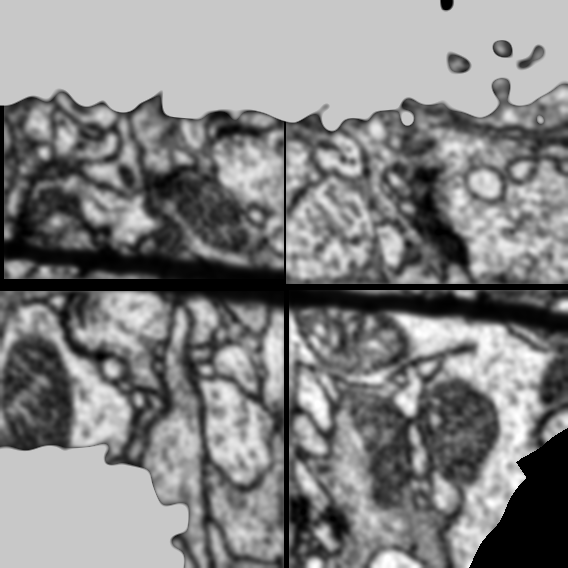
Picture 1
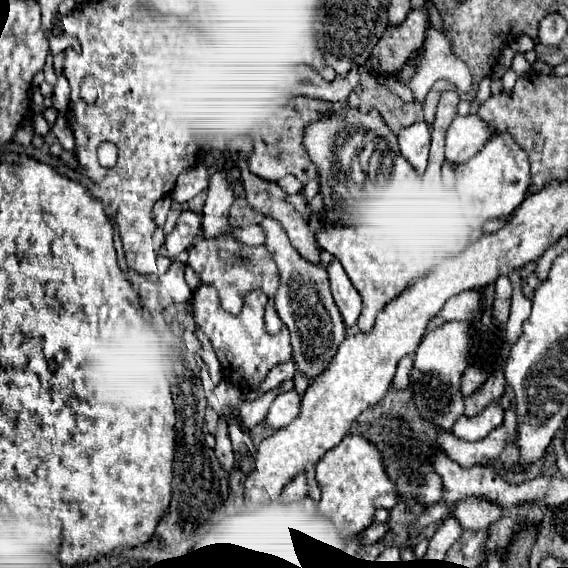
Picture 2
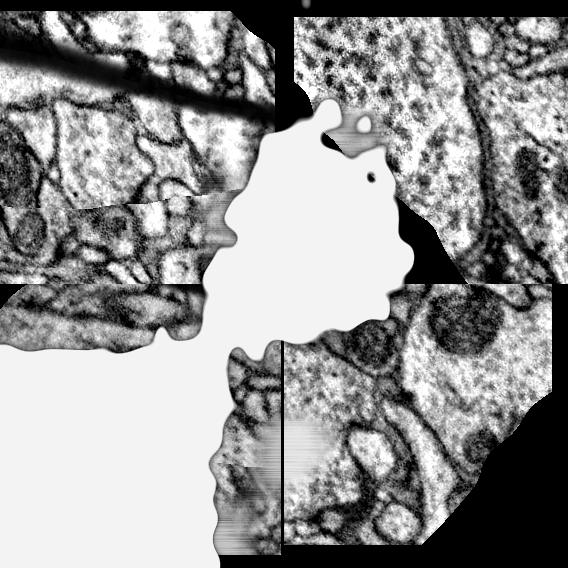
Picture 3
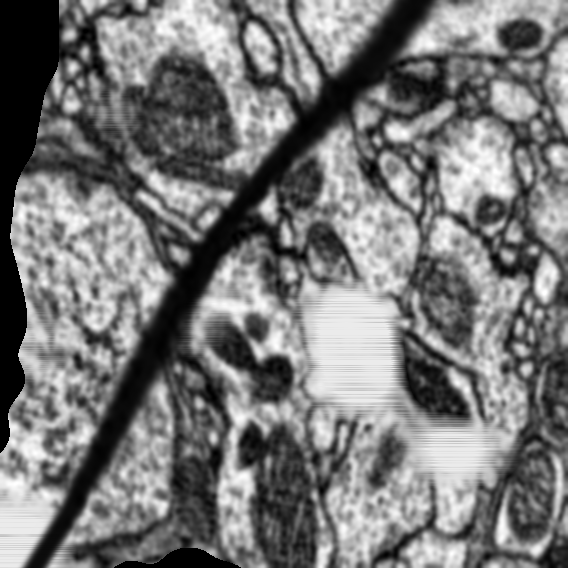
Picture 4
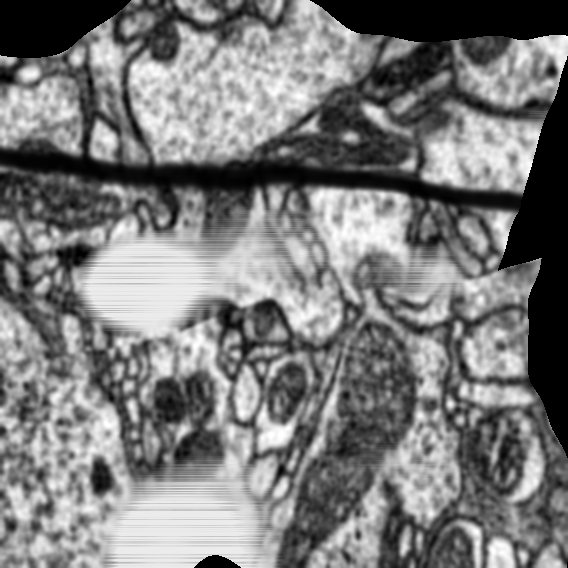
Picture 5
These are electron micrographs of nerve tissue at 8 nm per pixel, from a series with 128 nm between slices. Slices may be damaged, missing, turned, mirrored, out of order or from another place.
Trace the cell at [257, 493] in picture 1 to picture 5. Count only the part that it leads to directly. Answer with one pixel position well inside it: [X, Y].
[482, 287]

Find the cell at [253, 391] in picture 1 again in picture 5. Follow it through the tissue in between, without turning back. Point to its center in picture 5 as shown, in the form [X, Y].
[385, 420]

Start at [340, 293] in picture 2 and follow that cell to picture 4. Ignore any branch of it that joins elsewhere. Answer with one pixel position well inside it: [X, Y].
[439, 399]

